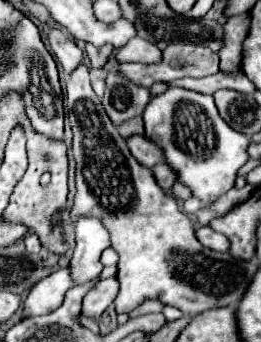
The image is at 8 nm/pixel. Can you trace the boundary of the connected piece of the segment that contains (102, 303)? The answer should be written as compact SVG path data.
M115 277L109 279L101 279L85 297L83 297L83 313L89 317L99 319L99 315L113 303L113 299L117 297L119 291L119 283Z

